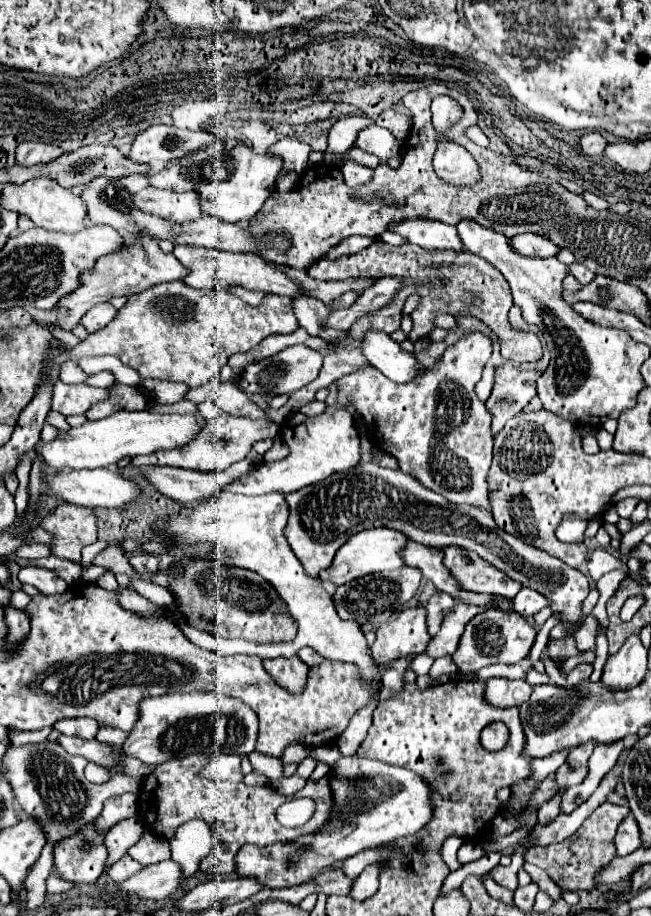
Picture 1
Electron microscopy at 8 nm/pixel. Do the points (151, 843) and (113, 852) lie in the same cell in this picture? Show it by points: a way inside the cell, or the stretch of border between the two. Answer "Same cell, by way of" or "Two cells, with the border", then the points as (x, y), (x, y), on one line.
Two cells, with the border (128, 853), (128, 851), (131, 849), (131, 846), (137, 843), (137, 840), (139, 840), (143, 832), (146, 832), (147, 828)

